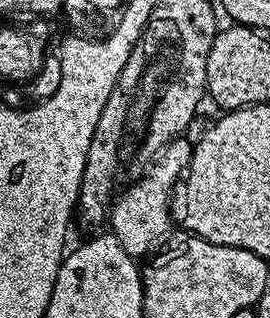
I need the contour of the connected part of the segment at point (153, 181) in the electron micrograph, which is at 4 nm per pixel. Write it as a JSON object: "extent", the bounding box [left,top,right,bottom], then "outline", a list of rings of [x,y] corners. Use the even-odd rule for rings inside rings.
{"extent":[110,136,193,259],"outline":[[[187,136],[174,138],[162,155],[163,162],[156,161],[153,168],[148,169],[134,184],[128,185],[111,203],[110,233],[114,234],[130,258],[142,259],[142,254],[149,253],[166,236],[167,229],[172,229],[171,196],[191,163],[193,142],[189,139]]]}

